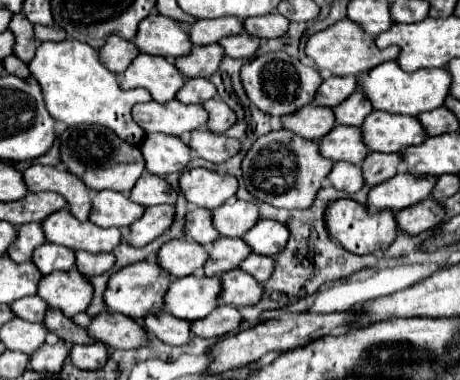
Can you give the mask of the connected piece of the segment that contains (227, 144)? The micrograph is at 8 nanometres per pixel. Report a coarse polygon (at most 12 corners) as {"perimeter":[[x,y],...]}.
{"perimeter":[[209,129],[191,133],[189,147],[211,163],[241,151],[241,143]]}

